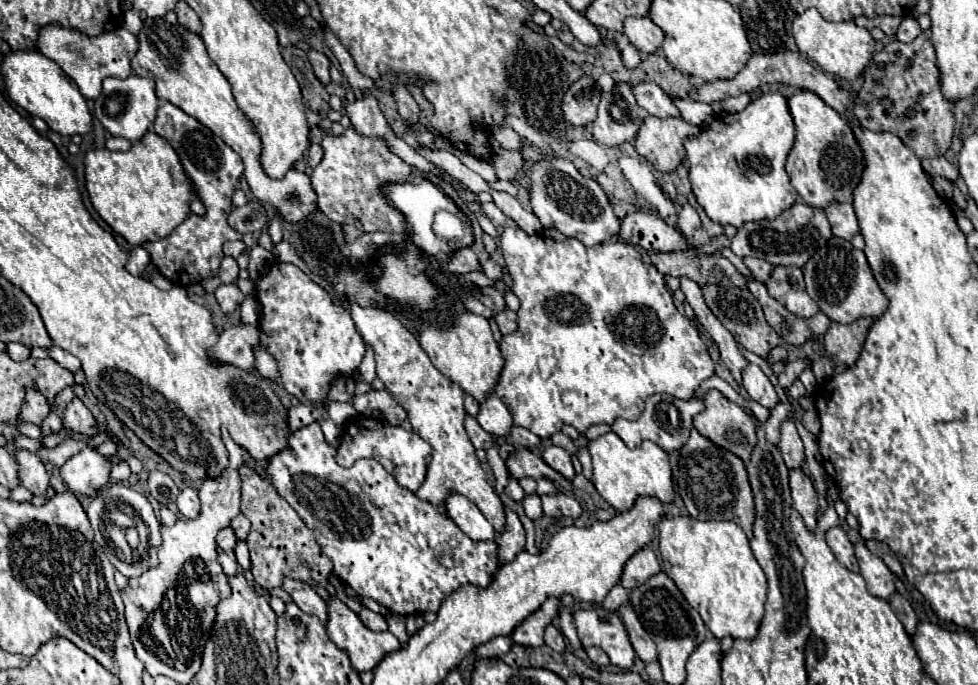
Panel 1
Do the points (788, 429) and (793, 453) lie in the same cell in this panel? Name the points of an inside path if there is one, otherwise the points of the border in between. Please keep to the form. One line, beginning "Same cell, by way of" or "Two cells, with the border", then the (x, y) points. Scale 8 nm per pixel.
Same cell, by way of (791, 441)

